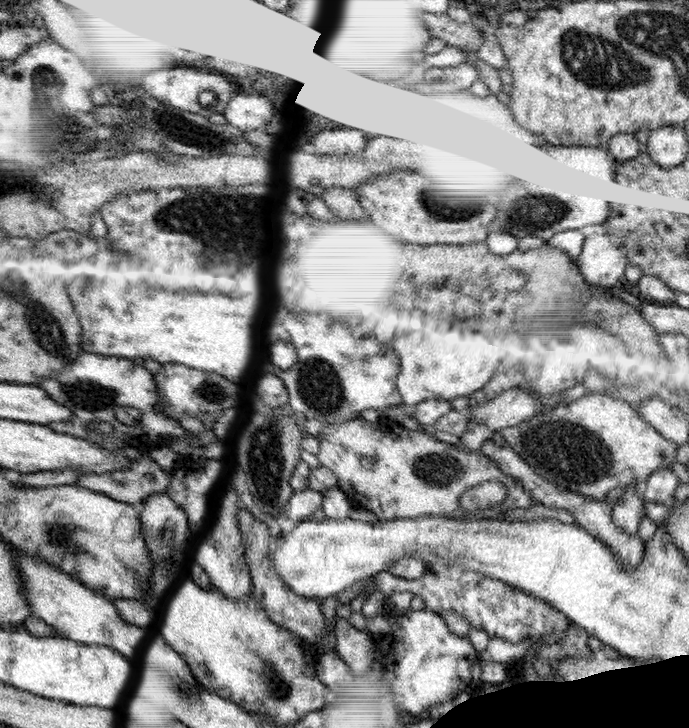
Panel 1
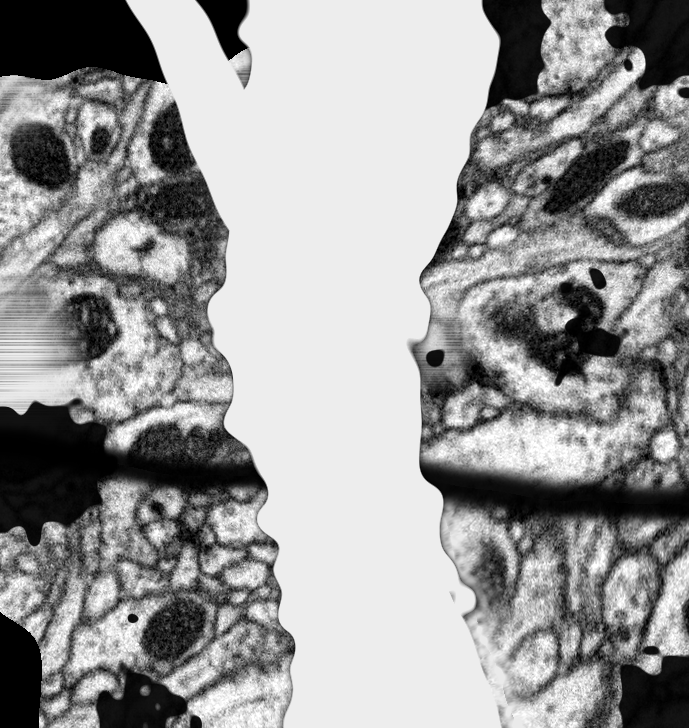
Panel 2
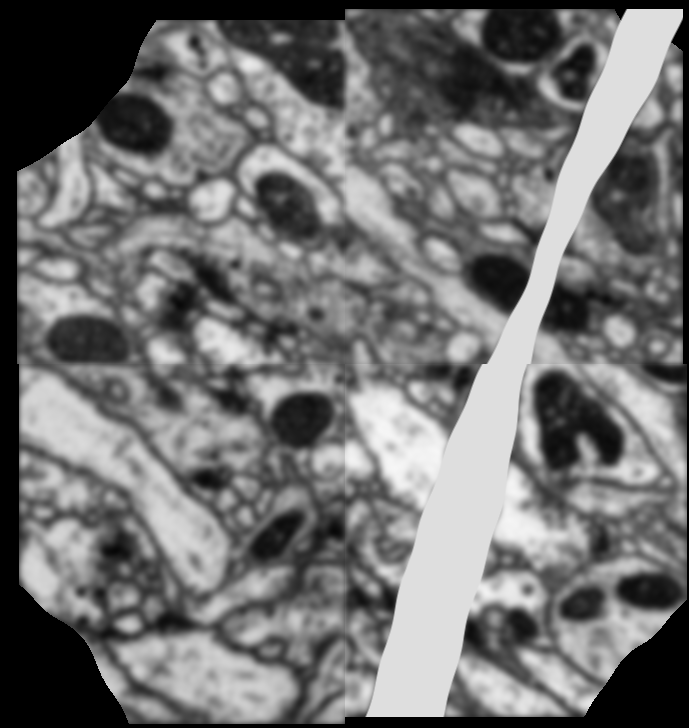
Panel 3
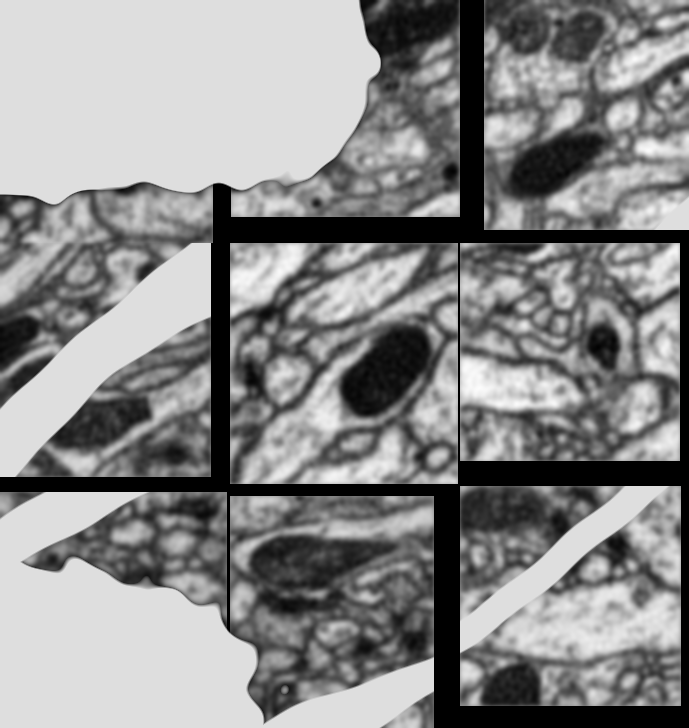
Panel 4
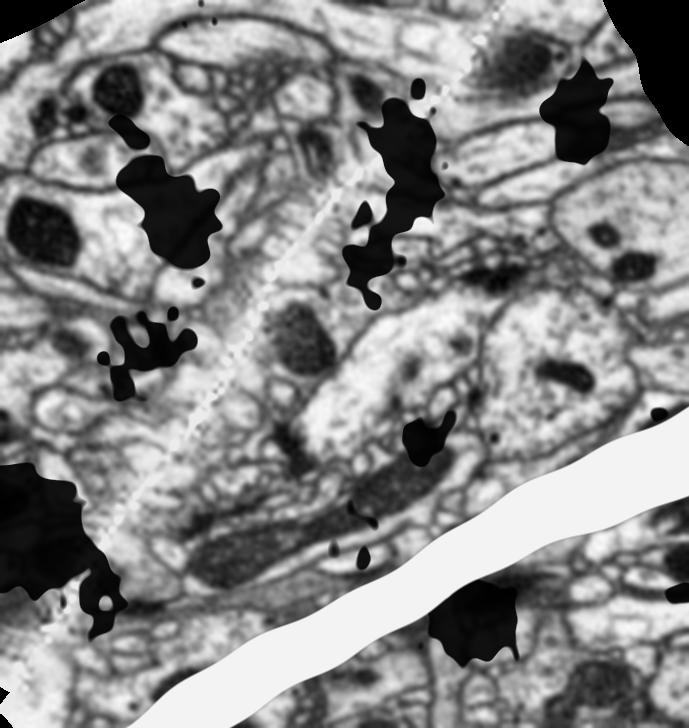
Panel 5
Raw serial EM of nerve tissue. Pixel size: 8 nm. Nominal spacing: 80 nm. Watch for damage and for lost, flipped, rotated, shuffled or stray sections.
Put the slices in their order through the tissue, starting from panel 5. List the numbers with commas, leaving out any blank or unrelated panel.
5, 4, 2, 3, 1

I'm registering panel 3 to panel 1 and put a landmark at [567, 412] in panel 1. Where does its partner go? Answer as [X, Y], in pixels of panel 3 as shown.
[116, 320]

